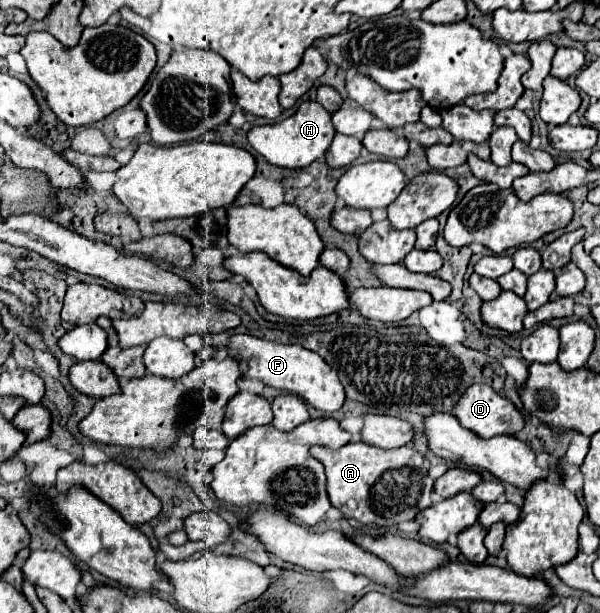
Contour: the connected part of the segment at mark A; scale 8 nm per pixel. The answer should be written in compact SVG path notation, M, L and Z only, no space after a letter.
M348 442L338 450L312 446L310 454L324 464L330 502L334 508L342 510L348 520L360 524L376 522L378 526L390 528L396 522L412 520L416 512L432 504L430 492L434 480L422 468L422 456L416 456L410 446L382 450L364 442Z

